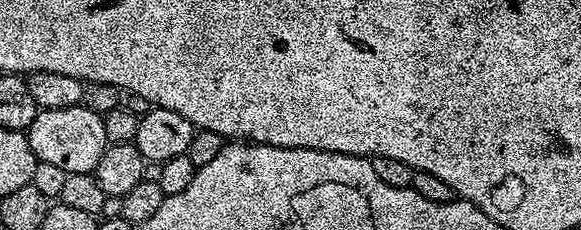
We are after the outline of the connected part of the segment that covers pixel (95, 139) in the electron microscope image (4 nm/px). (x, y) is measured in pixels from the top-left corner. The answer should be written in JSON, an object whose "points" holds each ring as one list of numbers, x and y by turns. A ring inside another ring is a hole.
{"points":[[82,104,64,110,39,110,30,123,26,137,39,161,58,166,67,174,93,173,108,143,102,118,103,113,88,110]]}

